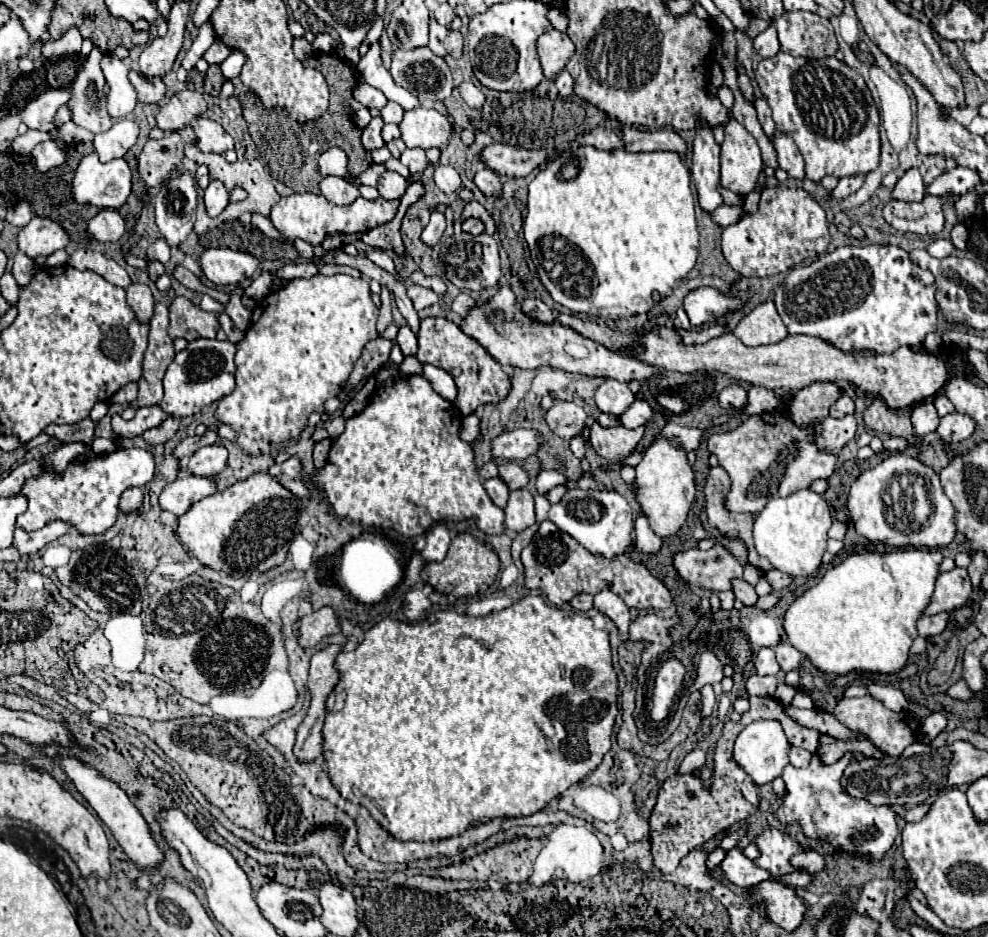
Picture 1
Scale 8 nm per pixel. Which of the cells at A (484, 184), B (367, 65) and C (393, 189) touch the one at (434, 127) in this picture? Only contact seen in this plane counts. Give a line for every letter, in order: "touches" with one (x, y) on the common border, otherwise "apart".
A: apart
B: touches (414, 108)
C: apart

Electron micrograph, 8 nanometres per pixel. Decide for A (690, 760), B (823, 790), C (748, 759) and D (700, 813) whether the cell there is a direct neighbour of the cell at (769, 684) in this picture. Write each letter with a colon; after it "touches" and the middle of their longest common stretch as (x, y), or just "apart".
A: apart
B: apart
C: apart
D: touches (760, 695)

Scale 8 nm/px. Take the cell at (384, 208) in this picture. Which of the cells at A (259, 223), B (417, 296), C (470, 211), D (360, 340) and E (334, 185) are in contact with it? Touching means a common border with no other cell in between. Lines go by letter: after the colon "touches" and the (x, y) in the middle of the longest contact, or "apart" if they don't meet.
A: touches (276, 228)
B: apart
C: apart
D: apart
E: touches (337, 203)

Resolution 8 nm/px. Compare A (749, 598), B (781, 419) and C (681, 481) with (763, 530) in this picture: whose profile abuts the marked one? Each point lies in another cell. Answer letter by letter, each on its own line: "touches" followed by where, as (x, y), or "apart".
A: apart
B: touches (780, 497)
C: apart

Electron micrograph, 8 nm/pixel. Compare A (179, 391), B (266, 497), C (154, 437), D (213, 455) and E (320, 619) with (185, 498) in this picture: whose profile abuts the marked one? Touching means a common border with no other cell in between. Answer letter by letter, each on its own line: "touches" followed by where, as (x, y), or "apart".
A: apart
B: touches (198, 501)
C: apart
D: touches (199, 475)
E: apart

